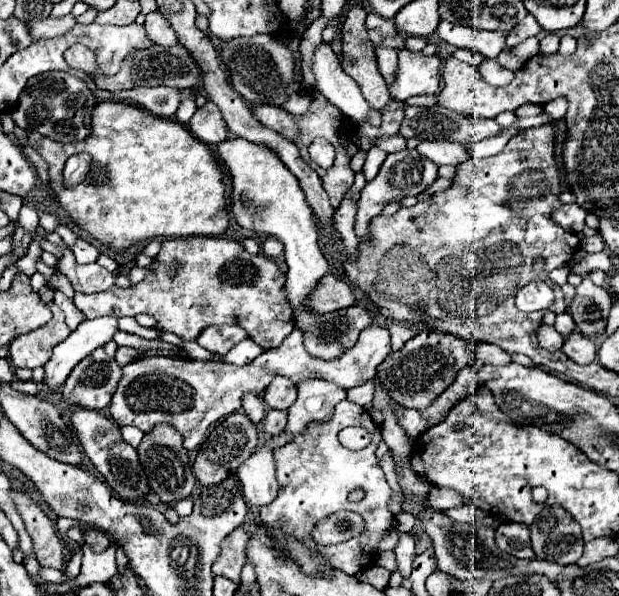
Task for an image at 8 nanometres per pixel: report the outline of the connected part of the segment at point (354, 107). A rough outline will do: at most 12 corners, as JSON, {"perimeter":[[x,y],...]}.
{"perimeter":[[329,43],[315,49],[317,91],[357,127],[371,107]]}

